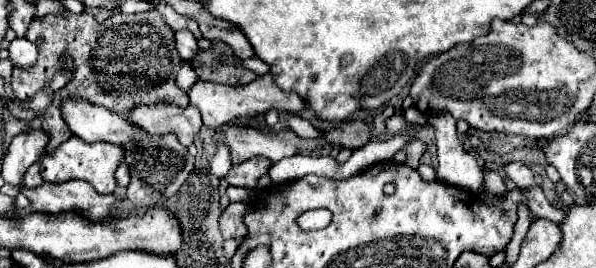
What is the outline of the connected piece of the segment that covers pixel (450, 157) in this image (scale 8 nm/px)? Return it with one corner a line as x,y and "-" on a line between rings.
443,112
429,116
429,124
435,128
437,136
437,180
479,194
483,190
485,168
461,146
455,118

